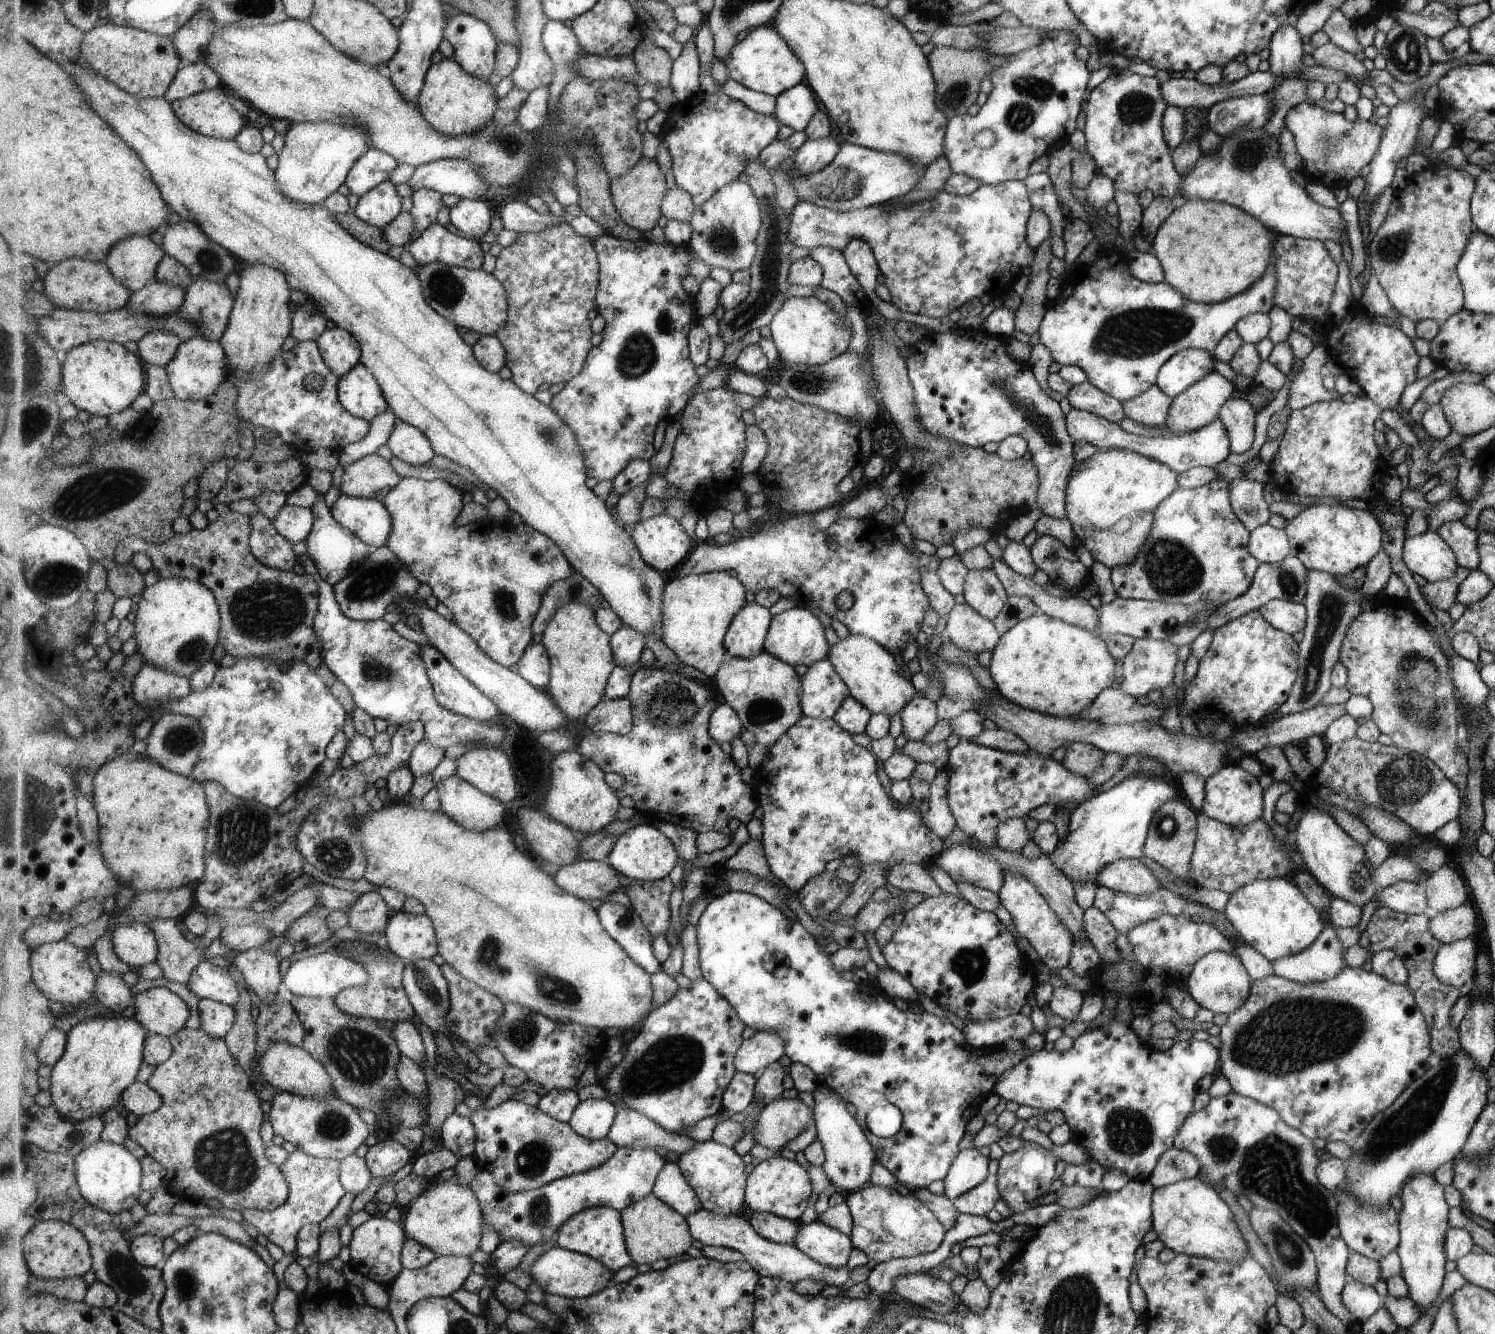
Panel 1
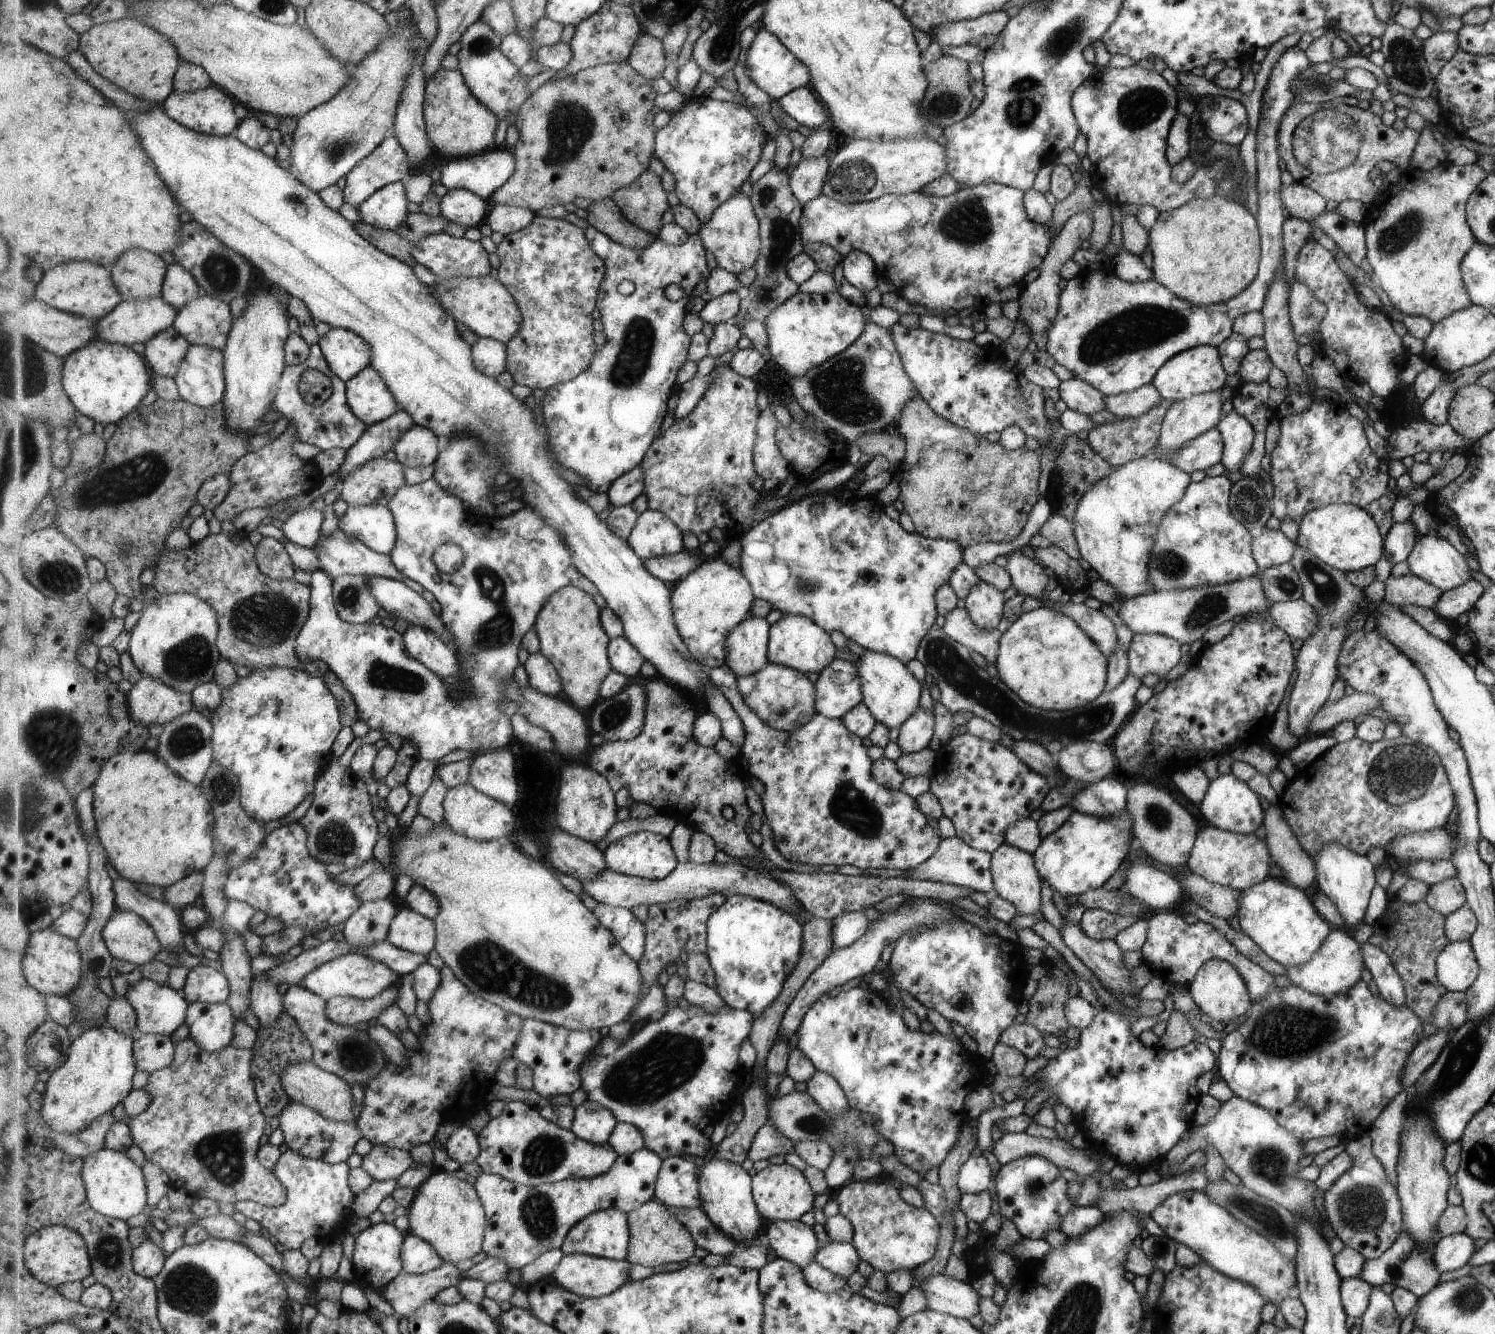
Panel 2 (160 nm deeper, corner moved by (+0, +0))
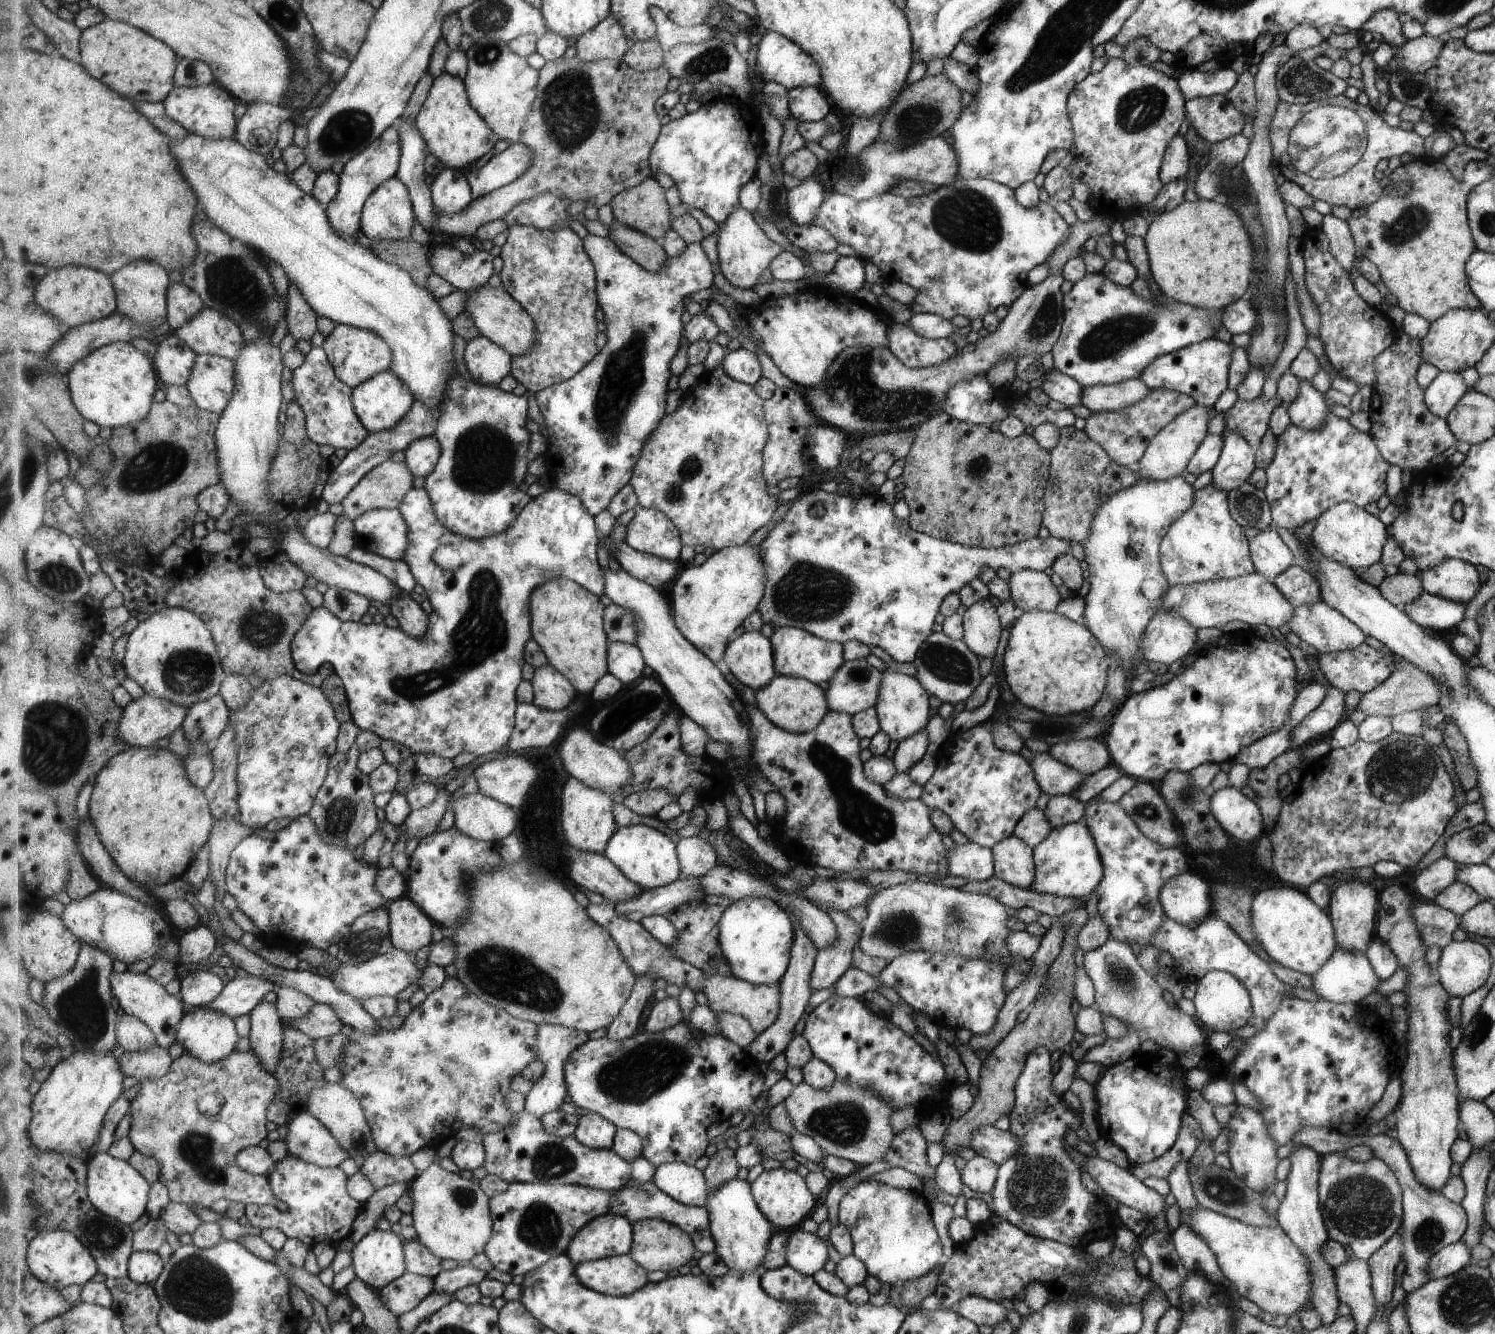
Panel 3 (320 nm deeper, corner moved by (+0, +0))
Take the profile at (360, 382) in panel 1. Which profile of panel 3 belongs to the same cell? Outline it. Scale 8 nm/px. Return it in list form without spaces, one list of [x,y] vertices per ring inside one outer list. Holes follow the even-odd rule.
[[[387,370],[376,374],[353,391],[353,402],[361,422],[371,433],[383,433],[400,424],[416,404],[416,396],[397,373]]]

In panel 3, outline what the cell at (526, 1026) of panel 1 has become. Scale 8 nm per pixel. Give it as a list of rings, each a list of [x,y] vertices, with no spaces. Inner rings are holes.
[[[540,1025],[538,1033],[538,1059],[546,1064],[546,1073],[536,1083],[525,1100],[525,1109],[531,1114],[543,1118],[547,1113],[559,1110],[568,1094],[565,1080],[565,1065],[573,1050],[584,1045],[589,1040],[589,1033],[585,1031],[562,1027],[561,1025]]]

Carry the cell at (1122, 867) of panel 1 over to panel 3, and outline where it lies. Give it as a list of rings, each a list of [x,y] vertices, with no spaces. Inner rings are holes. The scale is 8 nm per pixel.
[[[1191,872],[1168,879],[1158,895],[1165,917],[1187,926],[1212,916],[1208,884],[1207,880]]]

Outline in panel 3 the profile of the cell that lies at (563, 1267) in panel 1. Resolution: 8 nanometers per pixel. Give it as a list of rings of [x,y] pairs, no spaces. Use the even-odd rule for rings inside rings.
[[[631,1253],[585,1261],[573,1269],[581,1284],[603,1294],[623,1296],[648,1284],[649,1271]]]

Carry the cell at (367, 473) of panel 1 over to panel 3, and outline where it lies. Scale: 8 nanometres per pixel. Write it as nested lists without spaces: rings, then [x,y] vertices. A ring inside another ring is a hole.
[[[390,459],[383,461],[379,466],[371,469],[342,500],[343,516],[353,522],[371,509],[399,509],[404,498],[413,488],[415,477],[405,460],[400,462]]]

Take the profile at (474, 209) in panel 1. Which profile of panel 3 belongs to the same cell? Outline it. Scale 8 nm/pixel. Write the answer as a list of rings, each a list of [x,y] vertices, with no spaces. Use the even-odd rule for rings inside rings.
[[[445,166],[431,186],[434,205],[445,214],[462,211],[474,199],[467,170]]]

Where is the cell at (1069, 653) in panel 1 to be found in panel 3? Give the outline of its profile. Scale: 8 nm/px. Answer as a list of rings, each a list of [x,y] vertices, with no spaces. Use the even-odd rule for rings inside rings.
[[[1030,610],[1017,617],[1000,661],[1014,698],[1048,715],[1089,710],[1105,694],[1110,662],[1104,647],[1082,622],[1055,612]]]

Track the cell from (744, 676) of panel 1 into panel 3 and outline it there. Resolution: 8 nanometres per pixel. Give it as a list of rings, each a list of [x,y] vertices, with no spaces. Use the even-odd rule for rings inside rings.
[[[777,675],[764,689],[753,691],[752,698],[773,724],[792,733],[808,733],[817,728],[829,712],[823,690],[818,684],[801,677]]]

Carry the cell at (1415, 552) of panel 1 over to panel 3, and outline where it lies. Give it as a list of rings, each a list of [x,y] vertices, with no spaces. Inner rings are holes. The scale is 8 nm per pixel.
[[[1459,559],[1440,562],[1436,567],[1421,571],[1421,576],[1423,592],[1458,603],[1469,602],[1477,594],[1477,588],[1479,588],[1479,576],[1473,565],[1465,564]]]

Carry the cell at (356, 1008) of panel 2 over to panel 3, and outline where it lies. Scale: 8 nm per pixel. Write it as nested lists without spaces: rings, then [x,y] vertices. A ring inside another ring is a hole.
[[[317,1003],[307,1016],[283,1020],[283,1024],[284,1026],[294,1027],[317,1040],[339,1033],[343,1022],[332,1006]]]

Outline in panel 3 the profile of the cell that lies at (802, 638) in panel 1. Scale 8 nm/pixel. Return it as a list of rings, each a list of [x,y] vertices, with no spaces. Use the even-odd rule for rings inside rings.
[[[777,627],[771,636],[775,649],[776,669],[779,675],[801,677],[815,684],[829,682],[834,673],[844,664],[841,658],[841,644],[826,641],[809,631],[797,627]]]

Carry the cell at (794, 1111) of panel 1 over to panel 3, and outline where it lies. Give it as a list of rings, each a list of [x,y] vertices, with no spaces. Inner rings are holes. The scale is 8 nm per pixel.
[[[835,1077],[828,1089],[818,1089],[807,1081],[799,1083],[785,1100],[787,1113],[796,1131],[812,1136],[824,1154],[854,1162],[859,1167],[879,1161],[895,1136],[889,1125],[892,1104],[869,1089]]]

